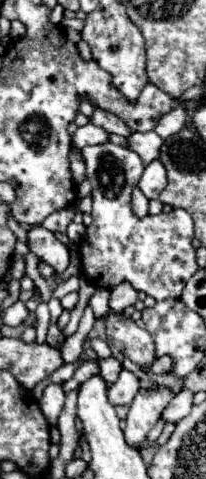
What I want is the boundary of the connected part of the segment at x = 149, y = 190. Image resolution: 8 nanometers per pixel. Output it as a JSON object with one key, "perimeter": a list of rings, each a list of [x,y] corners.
{"perimeter":[[[153,160],[151,164],[145,166],[145,172],[137,184],[141,188],[141,192],[151,200],[151,198],[159,198],[159,194],[163,192],[163,188],[167,186],[167,170],[161,164],[161,160]]]}

